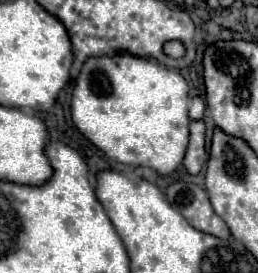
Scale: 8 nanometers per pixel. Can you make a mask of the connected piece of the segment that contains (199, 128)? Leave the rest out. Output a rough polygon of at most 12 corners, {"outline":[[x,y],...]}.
{"outline":[[204,122],[190,124],[184,168],[196,176],[206,164]]}

